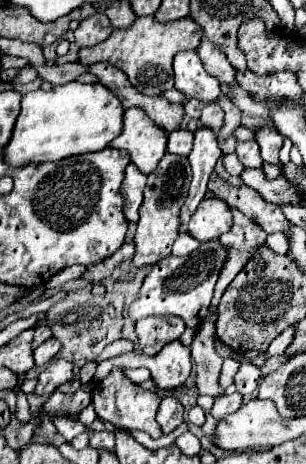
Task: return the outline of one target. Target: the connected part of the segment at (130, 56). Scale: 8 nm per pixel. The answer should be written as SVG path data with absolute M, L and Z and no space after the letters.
M143 16L137 18L131 26L127 28L117 28L113 34L103 40L97 46L83 48L79 52L79 62L81 64L95 64L95 62L109 62L115 64L119 70L123 70L129 78L129 82L147 96L159 96L163 90L173 88L173 58L181 50L191 50L197 48L201 42L201 26L185 16L179 20L171 22L159 22L153 16Z

